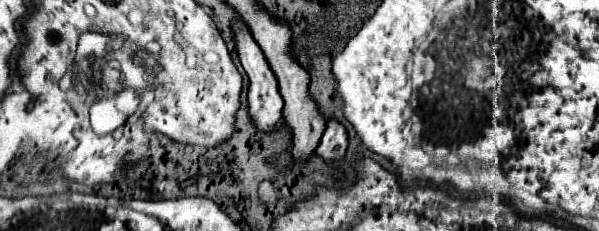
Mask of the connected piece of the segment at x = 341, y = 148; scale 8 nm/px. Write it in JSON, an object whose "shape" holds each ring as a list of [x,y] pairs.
{"shape":[[[330,118],[326,124],[326,130],[322,134],[322,140],[316,148],[316,154],[322,156],[324,160],[340,160],[340,158],[344,158],[346,148],[348,148],[346,128],[338,120]]]}

